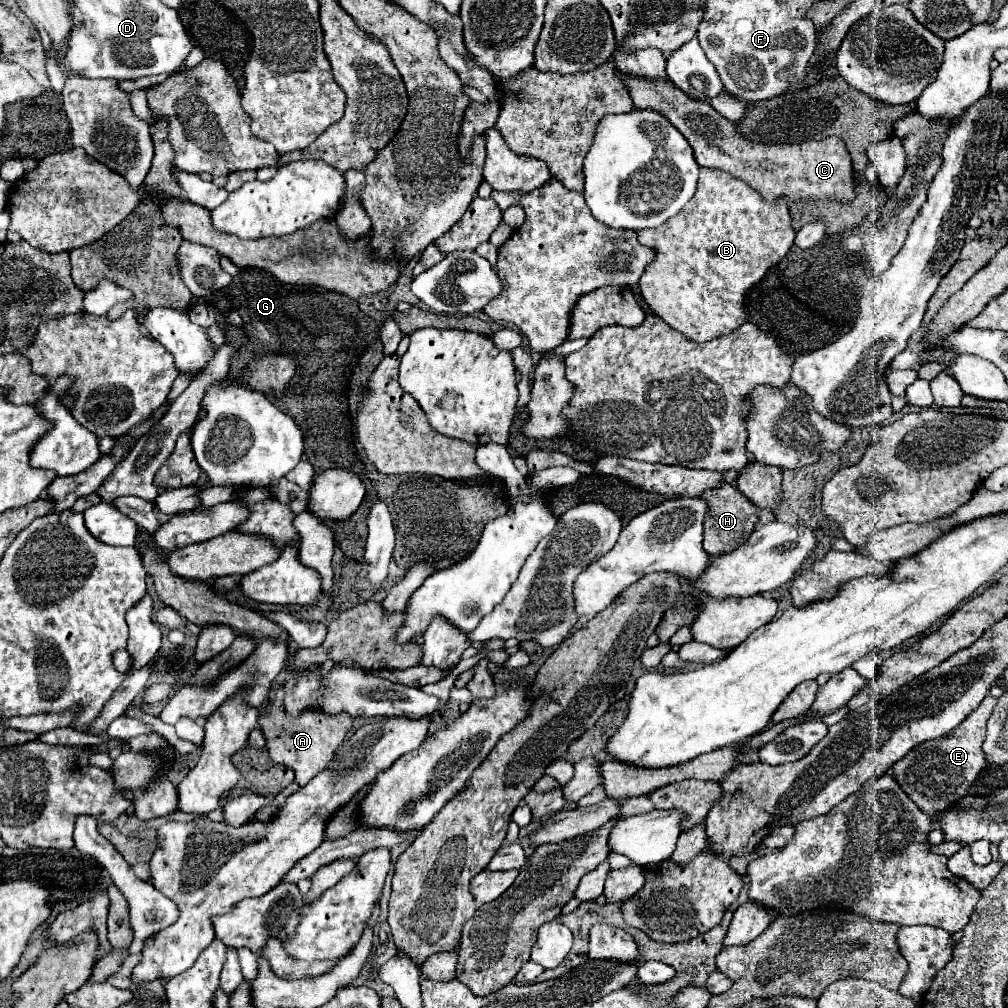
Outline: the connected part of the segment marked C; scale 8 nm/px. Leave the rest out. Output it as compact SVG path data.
M621 76L621 80L627 84L635 108L659 112L687 138L699 166L725 170L731 176L747 182L751 188L759 190L767 200L787 196L789 202L811 198L835 198L849 202L855 196L851 156L843 140L837 136L803 144L751 144L743 140L731 120L715 112L711 104L691 100L673 84L633 80L629 76Z

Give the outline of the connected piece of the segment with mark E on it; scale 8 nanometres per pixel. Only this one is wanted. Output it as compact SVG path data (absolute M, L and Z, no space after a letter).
M985 696L985 700L979 704L973 716L969 716L969 720L963 720L963 724L957 726L949 736L919 744L891 768L895 780L899 780L907 796L927 816L937 816L937 812L943 810L943 798L951 798L951 792L967 792L965 782L975 782L979 772L985 768L987 760L985 760L985 752L981 746L985 740L987 720L995 704L997 704L997 698Z

